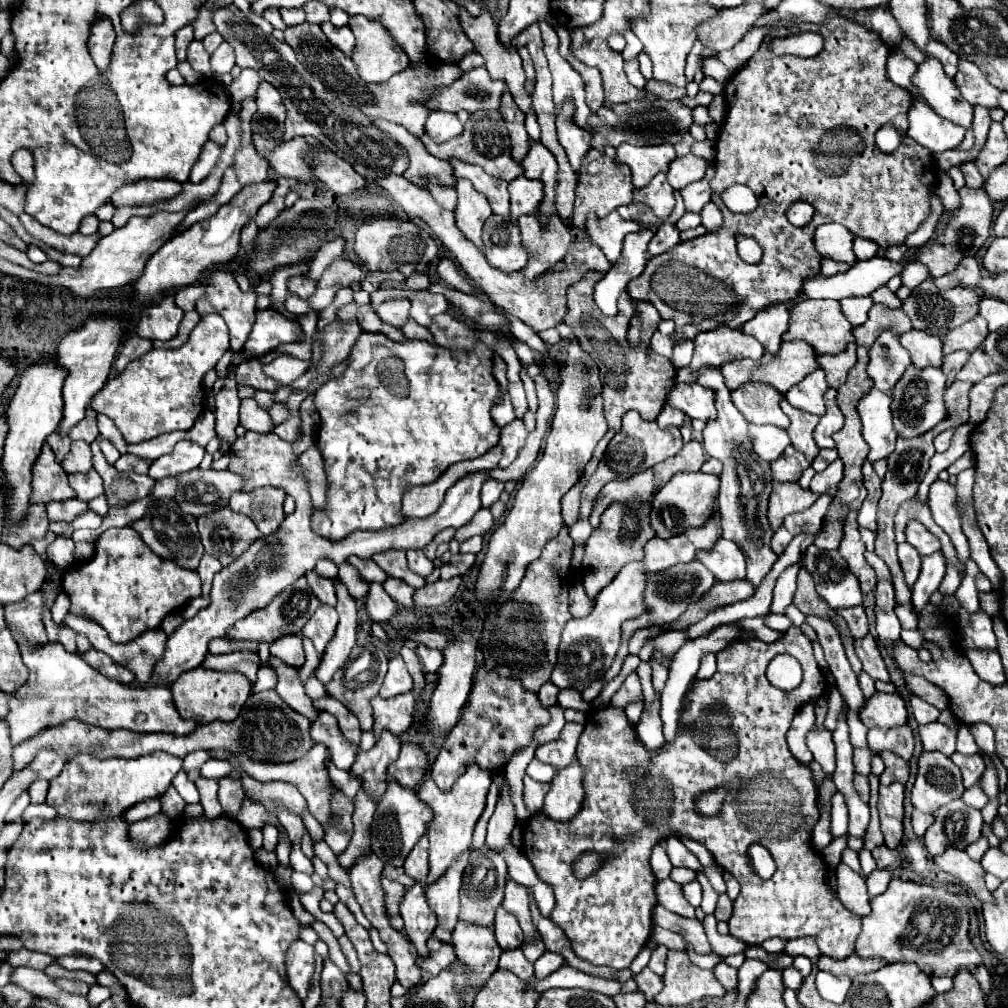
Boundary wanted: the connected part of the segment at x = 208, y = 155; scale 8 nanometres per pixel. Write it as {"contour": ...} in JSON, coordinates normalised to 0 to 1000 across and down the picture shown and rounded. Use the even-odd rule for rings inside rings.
{"contour":[[[205,139],[205,143],[203,143],[203,147],[201,147],[197,159],[195,159],[195,163],[189,167],[188,181],[191,181],[191,183],[201,181],[209,173],[209,169],[215,165],[217,155],[219,155],[219,145],[211,143],[211,139]]]}

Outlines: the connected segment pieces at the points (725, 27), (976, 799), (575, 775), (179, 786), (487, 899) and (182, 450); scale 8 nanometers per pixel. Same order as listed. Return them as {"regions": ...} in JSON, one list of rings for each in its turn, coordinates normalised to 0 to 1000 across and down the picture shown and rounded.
{"regions":[[[[737,2],[735,6],[725,10],[723,8],[715,10],[711,18],[695,24],[693,28],[695,42],[707,52],[725,50],[761,12],[765,10],[761,10],[757,4],[747,4],[747,2]]],[[[965,780],[965,782],[957,784],[955,794],[957,794],[957,798],[961,798],[961,800],[969,804],[973,804],[980,796],[980,792],[975,788],[975,784],[973,784],[973,782],[969,782],[969,780]]],[[[568,754],[563,762],[553,764],[547,774],[547,784],[545,790],[541,790],[539,806],[549,813],[566,813],[572,808],[572,802],[576,802],[578,792],[578,762],[572,754]]],[[[178,766],[178,768],[172,772],[172,782],[180,788],[180,792],[182,792],[186,798],[195,798],[195,796],[197,796],[195,780],[186,772],[184,766]]],[[[493,875],[491,883],[485,889],[479,889],[479,891],[459,891],[457,893],[455,913],[467,915],[467,917],[489,919],[489,905],[493,903],[493,897],[497,893],[499,893],[499,875]]],[[[180,437],[172,444],[170,450],[160,452],[154,458],[150,458],[148,472],[152,476],[158,476],[158,474],[164,474],[164,472],[176,472],[176,470],[188,468],[188,466],[197,462],[201,452],[203,452],[203,446],[193,444],[193,440],[189,440],[188,437]]]]}

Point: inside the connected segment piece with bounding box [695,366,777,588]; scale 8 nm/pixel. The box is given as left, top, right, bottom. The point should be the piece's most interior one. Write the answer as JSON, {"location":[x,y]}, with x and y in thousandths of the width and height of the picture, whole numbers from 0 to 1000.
{"location":[740,477]}

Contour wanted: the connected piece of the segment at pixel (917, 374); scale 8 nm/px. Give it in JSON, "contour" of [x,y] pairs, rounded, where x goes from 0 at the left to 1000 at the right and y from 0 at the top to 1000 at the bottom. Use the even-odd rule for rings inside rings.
{"contour":[[[906,361],[900,363],[894,377],[886,385],[886,399],[884,399],[886,419],[888,419],[888,427],[892,433],[898,433],[898,435],[914,433],[938,415],[938,411],[939,411],[938,399],[936,399],[936,391],[939,385],[938,379],[939,379],[939,373],[936,371],[934,365],[926,365],[926,363],[924,365],[908,365]]]}

